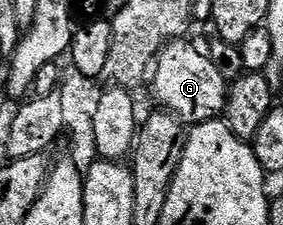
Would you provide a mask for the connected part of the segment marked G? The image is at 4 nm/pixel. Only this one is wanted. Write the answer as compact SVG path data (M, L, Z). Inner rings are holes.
M171 40L158 51L152 67L154 98L165 113L174 115L183 124L215 121L226 109L228 83L212 65L209 53L197 50L186 40Z

